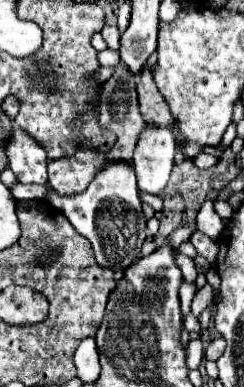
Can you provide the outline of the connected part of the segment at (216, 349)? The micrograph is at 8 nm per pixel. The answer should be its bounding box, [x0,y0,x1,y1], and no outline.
[206,337,226,361]

